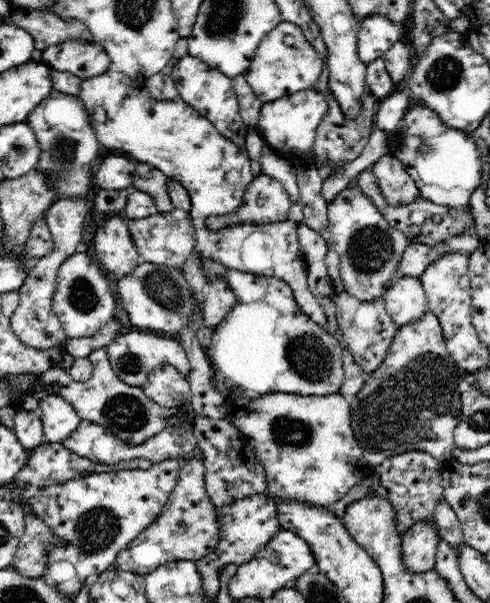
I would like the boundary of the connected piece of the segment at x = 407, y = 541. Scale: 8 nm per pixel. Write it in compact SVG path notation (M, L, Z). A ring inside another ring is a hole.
M417 521L402 534L402 557L411 572L424 573L436 568L439 544L436 525L431 521Z

